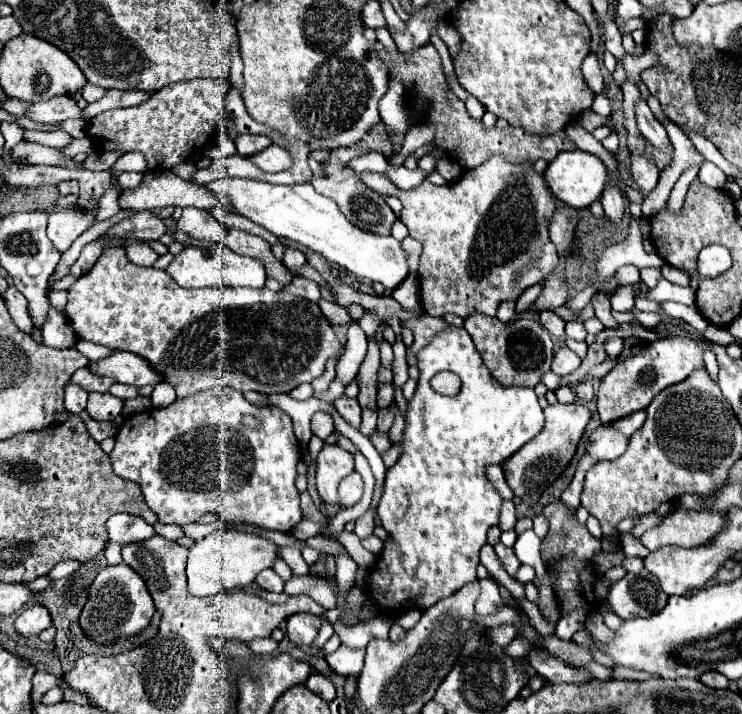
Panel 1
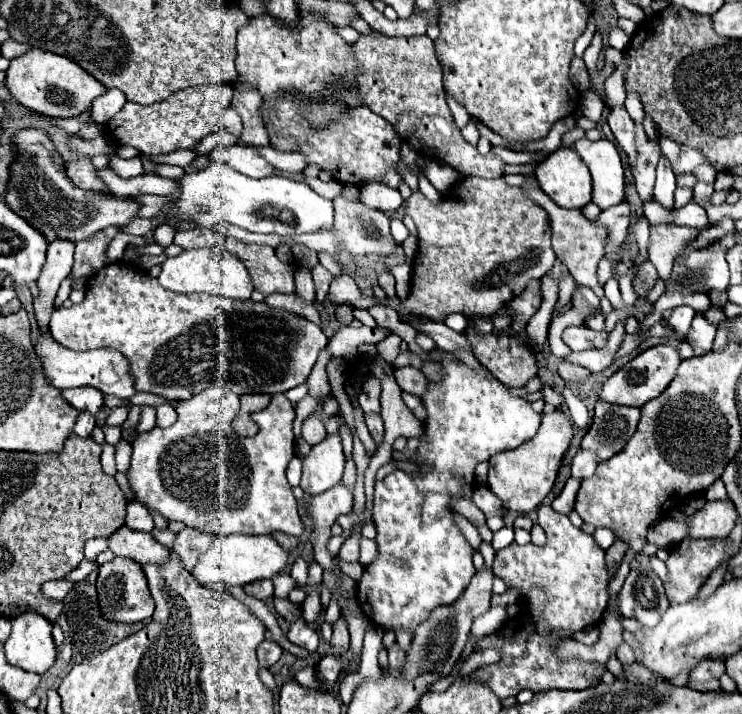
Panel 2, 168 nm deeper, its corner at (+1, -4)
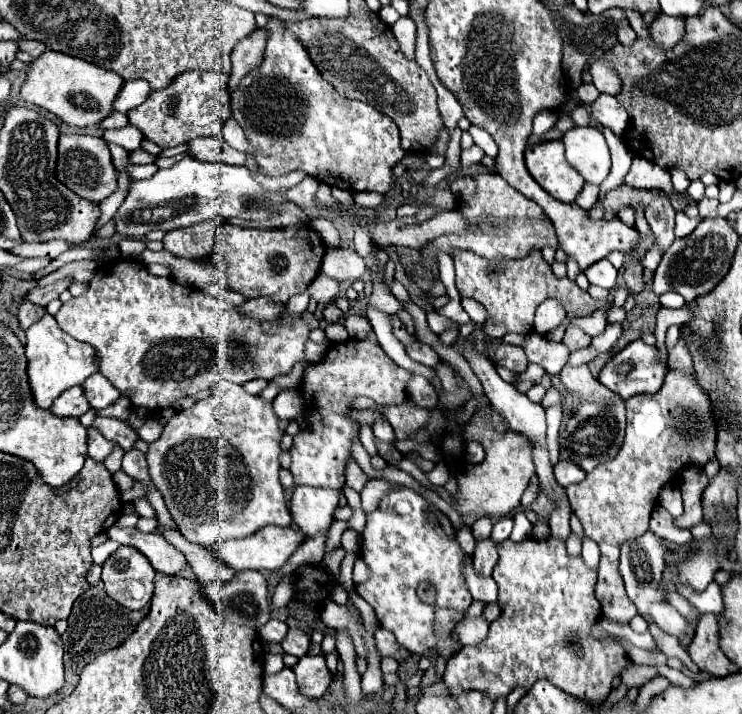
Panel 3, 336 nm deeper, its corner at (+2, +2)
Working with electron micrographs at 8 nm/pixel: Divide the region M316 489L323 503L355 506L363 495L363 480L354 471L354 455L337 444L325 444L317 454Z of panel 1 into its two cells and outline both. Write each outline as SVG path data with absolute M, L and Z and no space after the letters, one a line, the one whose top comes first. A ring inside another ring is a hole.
M325 444L319 454L317 454L317 474L316 474L316 489L321 496L323 503L329 503L332 505L338 504L338 487L340 482L346 476L350 476L351 472L354 472L354 455L346 452L343 448L340 448L337 444Z
M351 472L338 487L338 505L342 508L355 506L363 495L363 480L359 472Z

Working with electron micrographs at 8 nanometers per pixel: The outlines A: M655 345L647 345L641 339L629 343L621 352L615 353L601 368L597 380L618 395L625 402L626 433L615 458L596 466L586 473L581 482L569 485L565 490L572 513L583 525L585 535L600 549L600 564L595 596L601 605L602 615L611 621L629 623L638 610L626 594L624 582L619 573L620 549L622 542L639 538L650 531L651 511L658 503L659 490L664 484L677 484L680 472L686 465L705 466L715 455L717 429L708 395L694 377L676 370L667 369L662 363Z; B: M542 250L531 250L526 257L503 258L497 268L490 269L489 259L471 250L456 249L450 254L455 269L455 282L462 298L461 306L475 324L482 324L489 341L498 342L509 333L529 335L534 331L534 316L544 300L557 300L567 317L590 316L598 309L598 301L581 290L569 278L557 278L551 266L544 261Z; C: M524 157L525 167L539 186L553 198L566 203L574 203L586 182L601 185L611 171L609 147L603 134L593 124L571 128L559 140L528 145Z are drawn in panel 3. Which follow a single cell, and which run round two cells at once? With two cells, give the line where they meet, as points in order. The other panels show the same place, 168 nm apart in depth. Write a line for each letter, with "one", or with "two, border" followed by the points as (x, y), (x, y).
A: two, border (667, 369), (662, 384), (656, 391), (653, 393), (637, 393), (624, 400)
B: two, border (462, 298), (470, 297), (482, 306), (486, 313), (483, 324)
C: two, border (560, 139), (564, 147), (564, 158), (586, 181)

